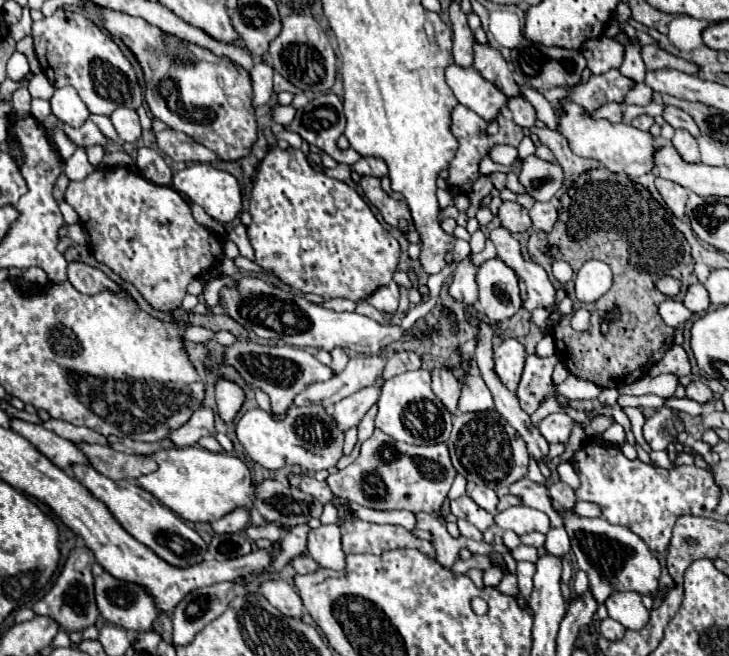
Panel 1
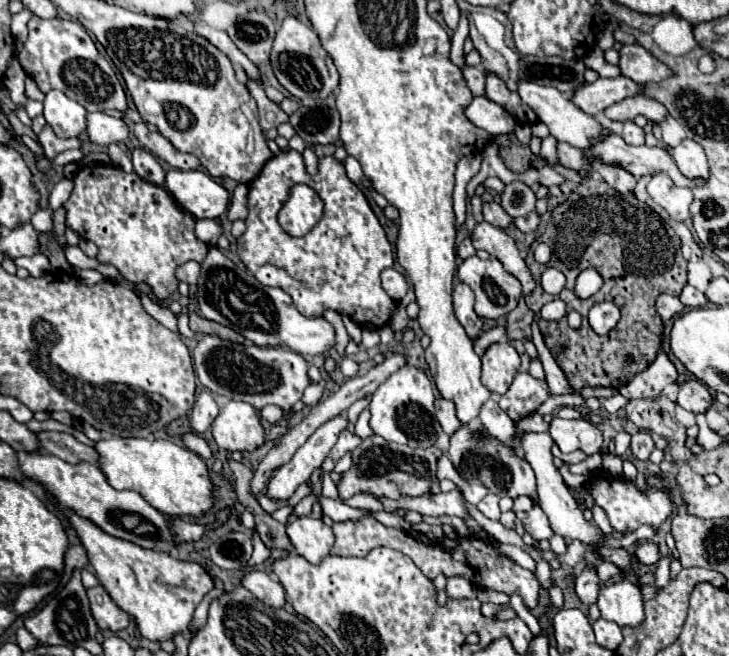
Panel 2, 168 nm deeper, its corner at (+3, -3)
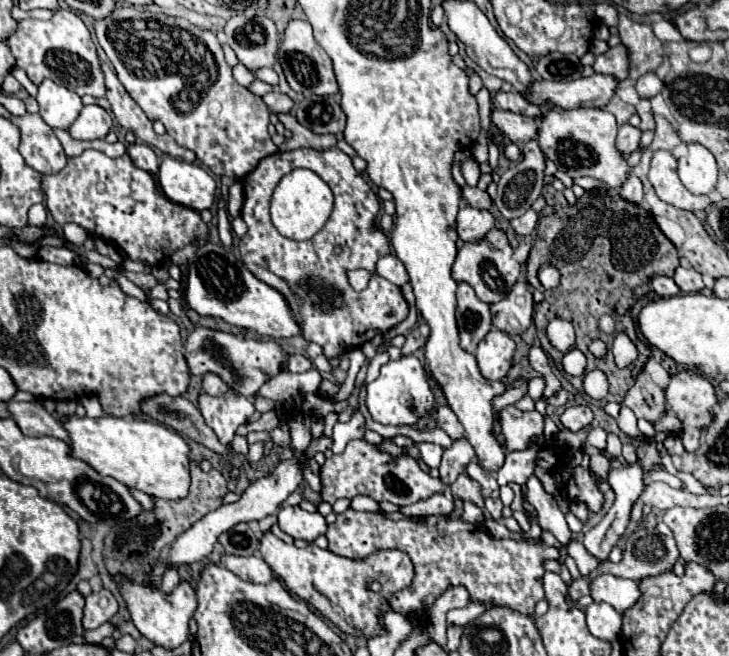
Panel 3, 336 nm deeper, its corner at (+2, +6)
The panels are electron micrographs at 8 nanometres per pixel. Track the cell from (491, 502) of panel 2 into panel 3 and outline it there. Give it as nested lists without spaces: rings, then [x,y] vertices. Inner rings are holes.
[[[486,499],[486,511],[490,513],[490,517],[494,521],[500,521],[502,519],[502,501],[500,499]]]

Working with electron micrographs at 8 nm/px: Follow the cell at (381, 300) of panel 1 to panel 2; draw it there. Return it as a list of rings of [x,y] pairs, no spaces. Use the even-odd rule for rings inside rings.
[[[387,268],[387,270],[383,270],[381,272],[381,282],[383,282],[383,290],[395,300],[395,302],[399,302],[403,296],[405,296],[405,292],[407,292],[407,282],[405,282],[405,278],[403,278],[403,274],[399,272],[399,270],[395,270],[395,268]]]

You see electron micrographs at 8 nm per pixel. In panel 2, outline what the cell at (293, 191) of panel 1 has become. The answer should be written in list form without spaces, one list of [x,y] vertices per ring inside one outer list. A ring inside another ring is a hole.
[[[281,152],[265,162],[259,176],[249,184],[247,198],[247,230],[237,238],[237,254],[261,284],[285,290],[305,316],[323,316],[323,310],[331,308],[349,314],[359,326],[387,324],[395,302],[381,288],[379,274],[393,266],[393,248],[367,198],[347,178],[341,162],[333,156],[319,158],[319,172],[309,176],[299,152]],[[295,184],[311,186],[325,204],[323,218],[301,238],[289,236],[277,224],[277,212],[289,200],[289,188]]]

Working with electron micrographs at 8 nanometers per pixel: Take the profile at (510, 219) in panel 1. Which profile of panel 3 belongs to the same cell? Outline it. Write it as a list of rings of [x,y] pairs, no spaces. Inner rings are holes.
[[[464,187],[462,189],[462,199],[470,205],[470,207],[478,207],[478,209],[490,209],[492,199],[488,197],[486,191],[480,191],[478,187]]]

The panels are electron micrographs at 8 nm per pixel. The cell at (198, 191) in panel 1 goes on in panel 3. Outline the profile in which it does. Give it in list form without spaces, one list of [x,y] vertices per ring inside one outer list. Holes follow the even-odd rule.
[[[164,157],[158,171],[158,183],[162,193],[184,207],[202,211],[214,203],[216,183],[204,167],[186,163],[176,157]]]

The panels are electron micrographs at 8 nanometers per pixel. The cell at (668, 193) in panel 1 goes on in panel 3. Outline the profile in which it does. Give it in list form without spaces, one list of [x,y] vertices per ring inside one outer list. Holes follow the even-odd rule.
[[[670,151],[654,153],[648,179],[654,185],[658,197],[678,209],[686,209],[691,212],[706,210],[712,203],[709,197],[690,193],[678,179],[676,167],[678,167],[678,163]]]

